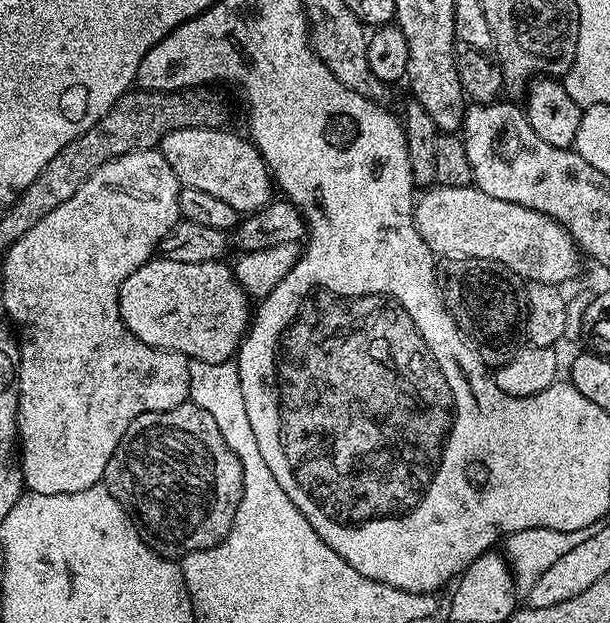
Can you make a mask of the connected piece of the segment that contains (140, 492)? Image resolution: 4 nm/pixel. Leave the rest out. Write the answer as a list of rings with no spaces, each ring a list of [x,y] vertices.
[[[194,402],[183,403],[174,409],[142,413],[126,429],[118,449],[104,470],[103,486],[126,509],[134,521],[142,541],[159,555],[183,557],[191,551],[206,551],[221,543],[230,533],[234,513],[242,501],[244,478],[238,457],[222,441],[214,417]]]

